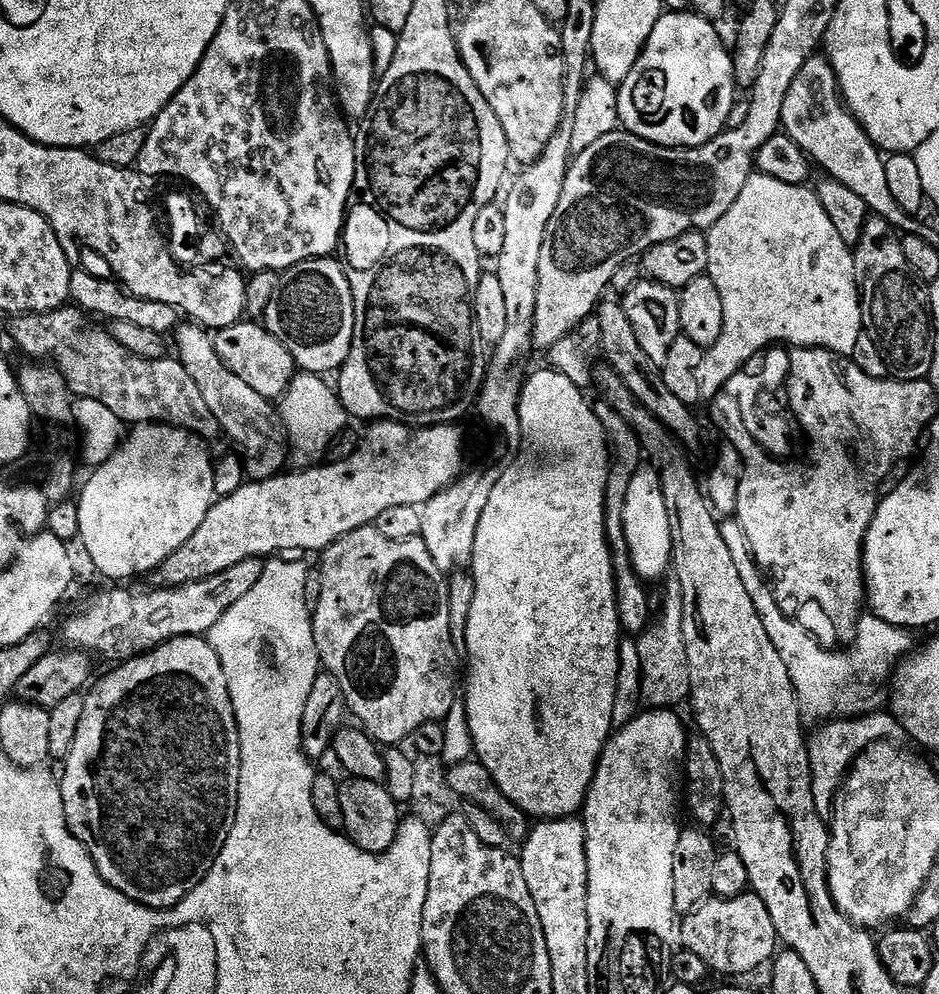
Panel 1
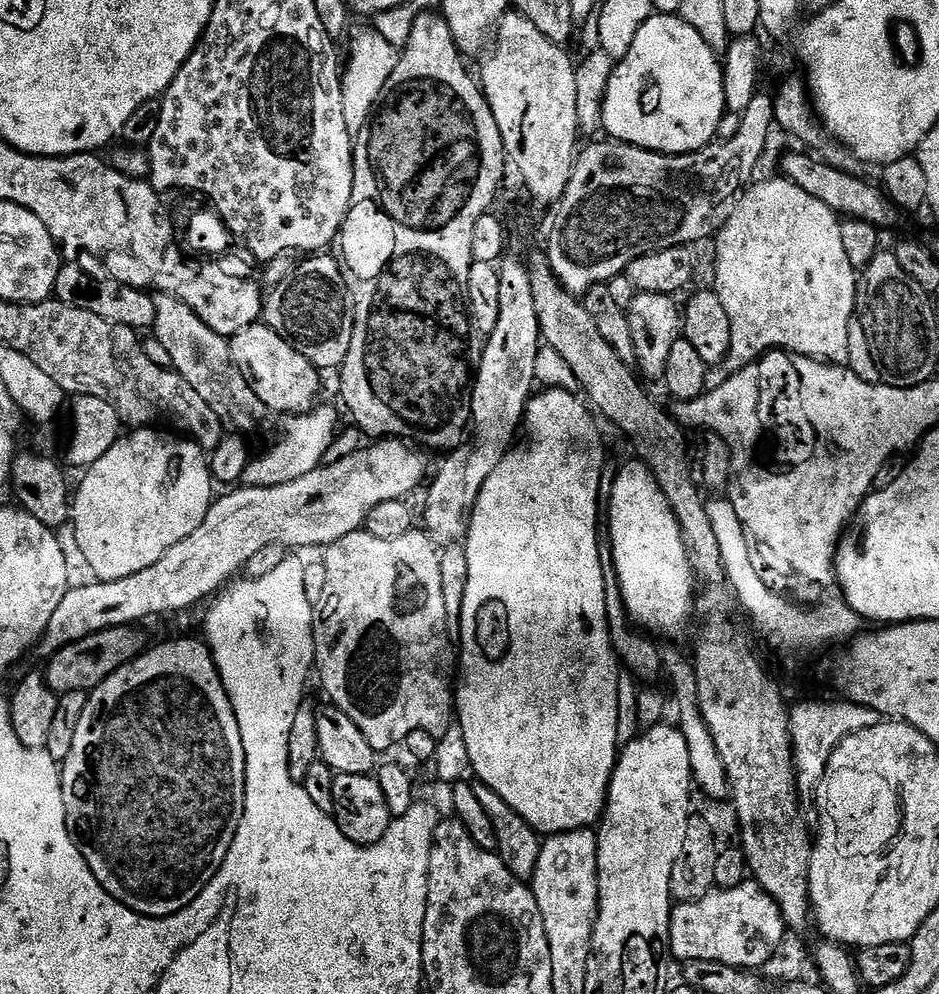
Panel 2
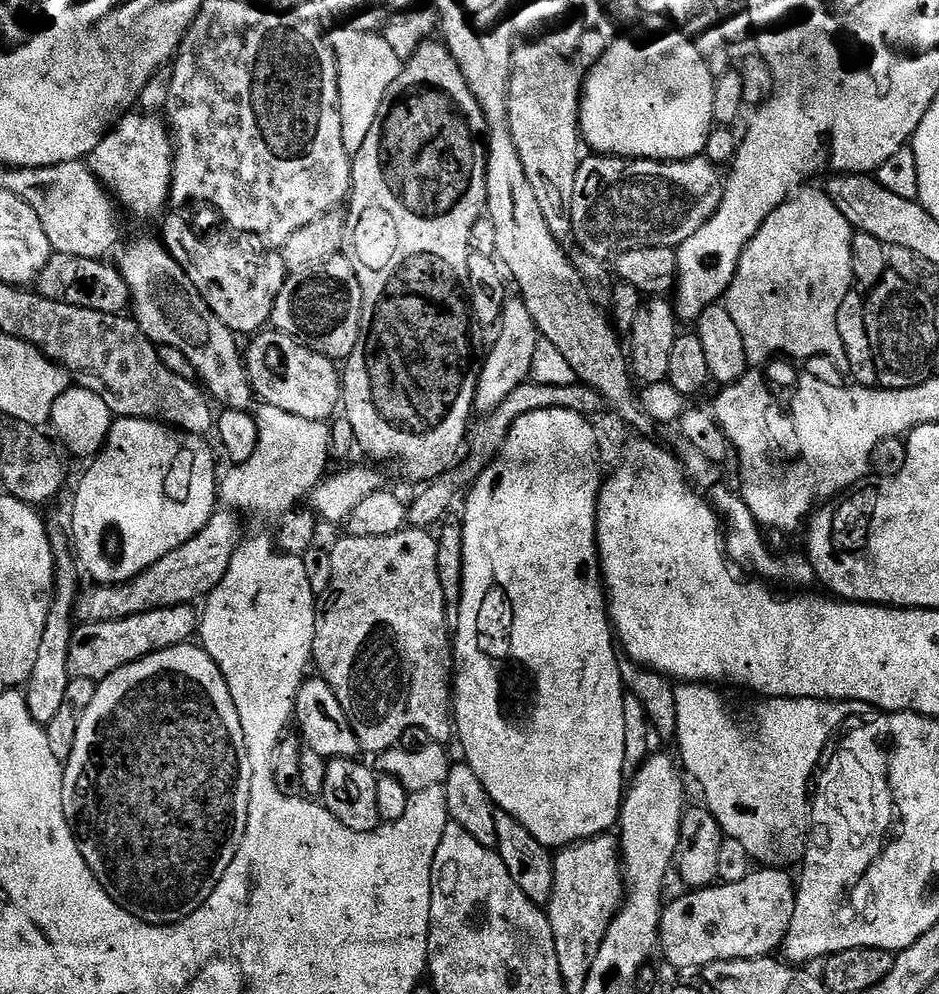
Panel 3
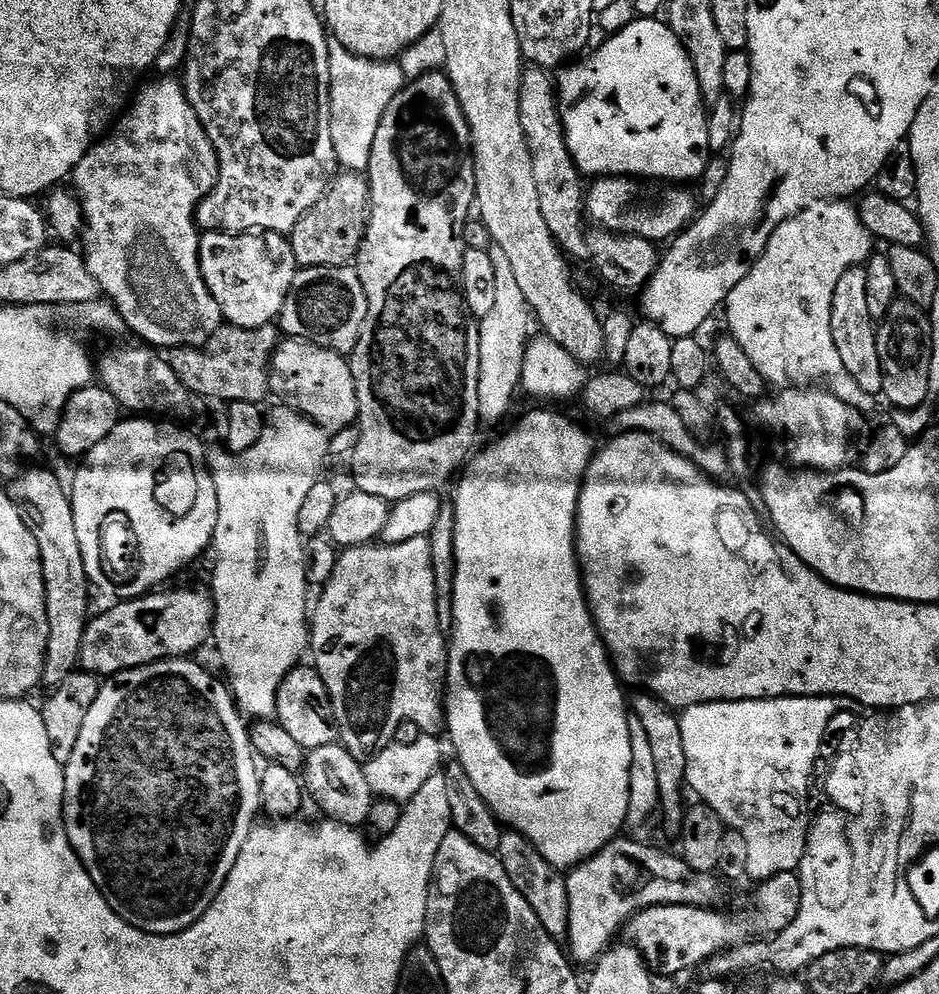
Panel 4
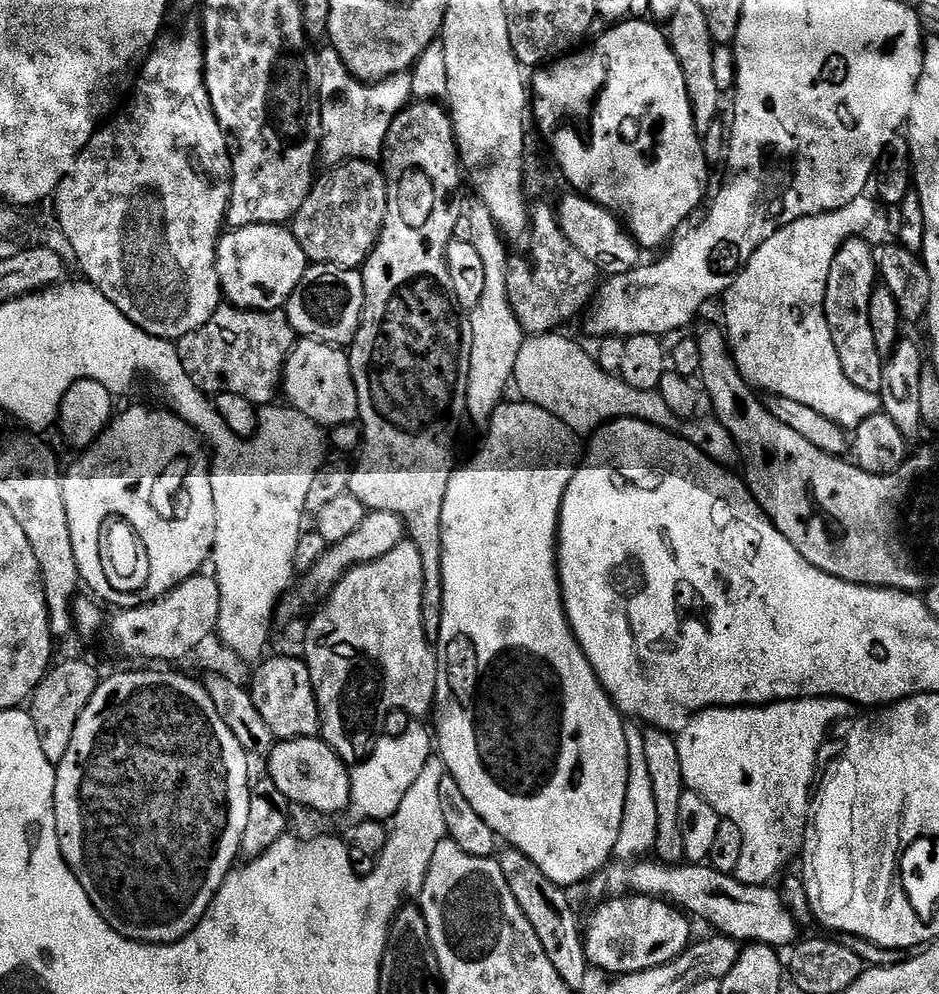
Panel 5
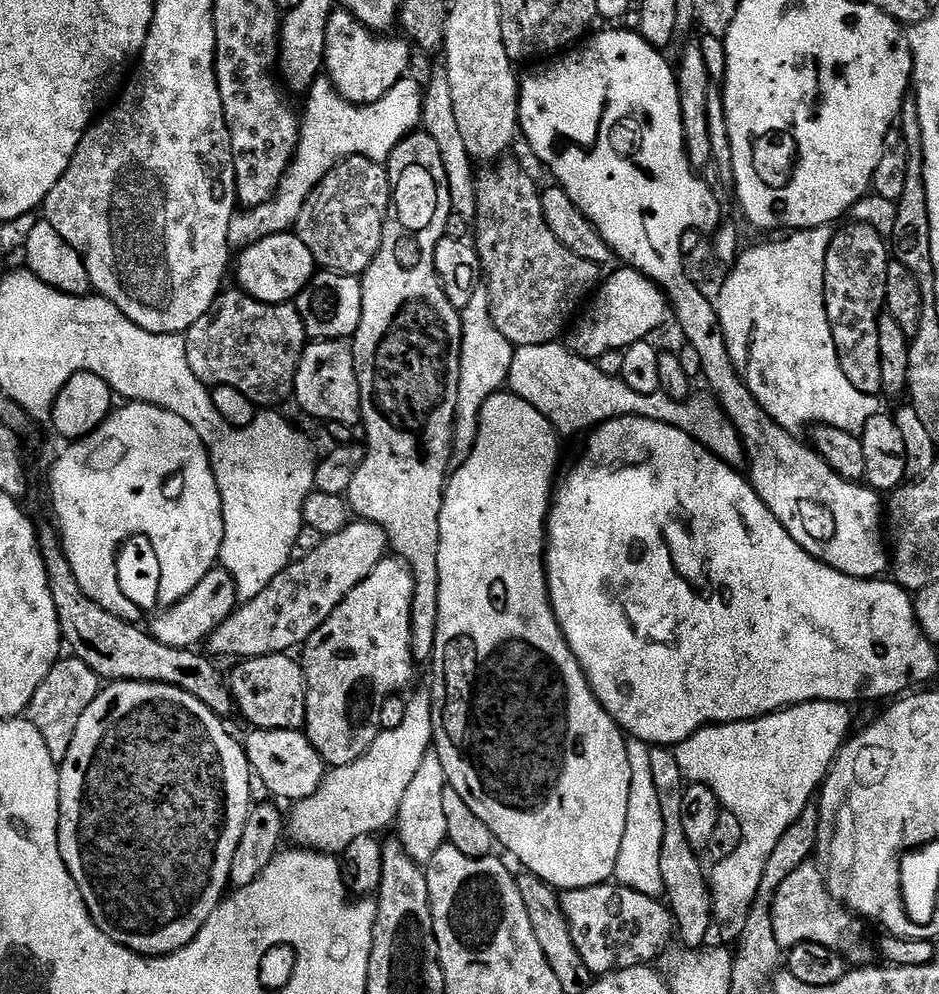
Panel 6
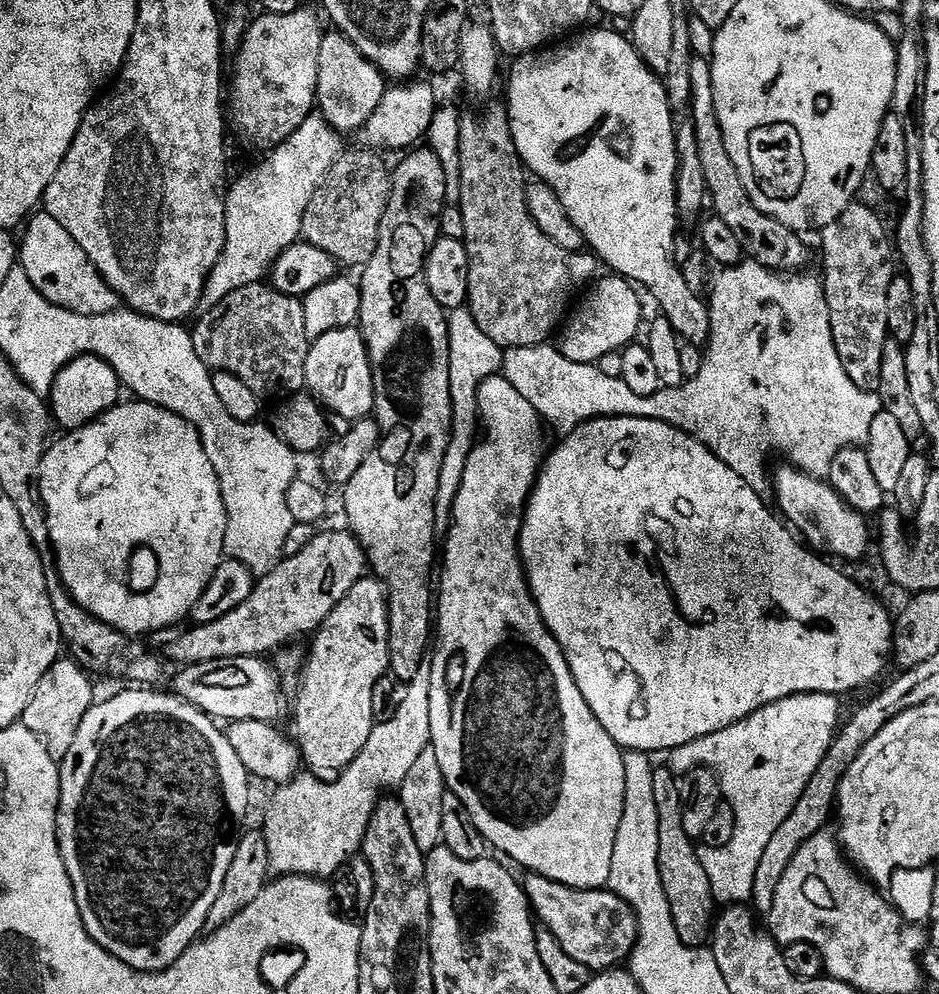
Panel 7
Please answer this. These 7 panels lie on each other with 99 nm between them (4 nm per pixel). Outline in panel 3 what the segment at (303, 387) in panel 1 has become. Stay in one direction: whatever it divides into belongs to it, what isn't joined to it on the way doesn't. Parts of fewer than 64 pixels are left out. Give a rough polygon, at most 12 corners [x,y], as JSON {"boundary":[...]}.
{"boundary":[[271,406],[218,496],[283,513],[320,483],[332,433]]}

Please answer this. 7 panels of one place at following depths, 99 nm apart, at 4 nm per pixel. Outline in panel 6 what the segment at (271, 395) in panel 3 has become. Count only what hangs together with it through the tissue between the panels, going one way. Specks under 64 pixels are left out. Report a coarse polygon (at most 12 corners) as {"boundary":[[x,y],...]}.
{"boundary":[[345,341],[307,345],[294,400],[316,420],[361,423]]}

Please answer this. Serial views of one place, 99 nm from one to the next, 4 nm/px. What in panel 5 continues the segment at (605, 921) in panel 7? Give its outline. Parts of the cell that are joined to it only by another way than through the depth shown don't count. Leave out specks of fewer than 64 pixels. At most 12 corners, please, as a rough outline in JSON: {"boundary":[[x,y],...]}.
{"boundary":[[655,896],[605,899],[586,920],[613,977],[681,956],[689,917]]}

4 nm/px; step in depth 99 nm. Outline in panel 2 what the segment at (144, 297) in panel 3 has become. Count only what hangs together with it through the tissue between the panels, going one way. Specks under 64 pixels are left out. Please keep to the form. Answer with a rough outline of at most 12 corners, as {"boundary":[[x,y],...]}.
{"boundary":[[155,297],[154,339],[172,368],[235,431],[260,399],[232,345],[190,306]]}

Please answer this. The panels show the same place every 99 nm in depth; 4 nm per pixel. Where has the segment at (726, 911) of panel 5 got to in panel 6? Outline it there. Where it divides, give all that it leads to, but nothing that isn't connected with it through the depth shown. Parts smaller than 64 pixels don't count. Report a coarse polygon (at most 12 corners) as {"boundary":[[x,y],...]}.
{"boundary":[[809,862],[778,886],[774,938],[867,965],[861,921]]}

